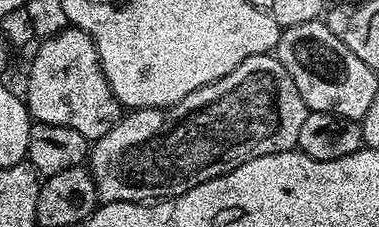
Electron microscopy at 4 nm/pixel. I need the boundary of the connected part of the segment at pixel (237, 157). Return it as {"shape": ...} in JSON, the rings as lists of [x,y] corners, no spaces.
{"shape":[[[271,53],[249,57],[225,77],[171,107],[141,107],[124,114],[105,137],[94,140],[89,147],[89,170],[100,204],[171,199],[253,157],[294,151],[307,112],[279,58]]]}

